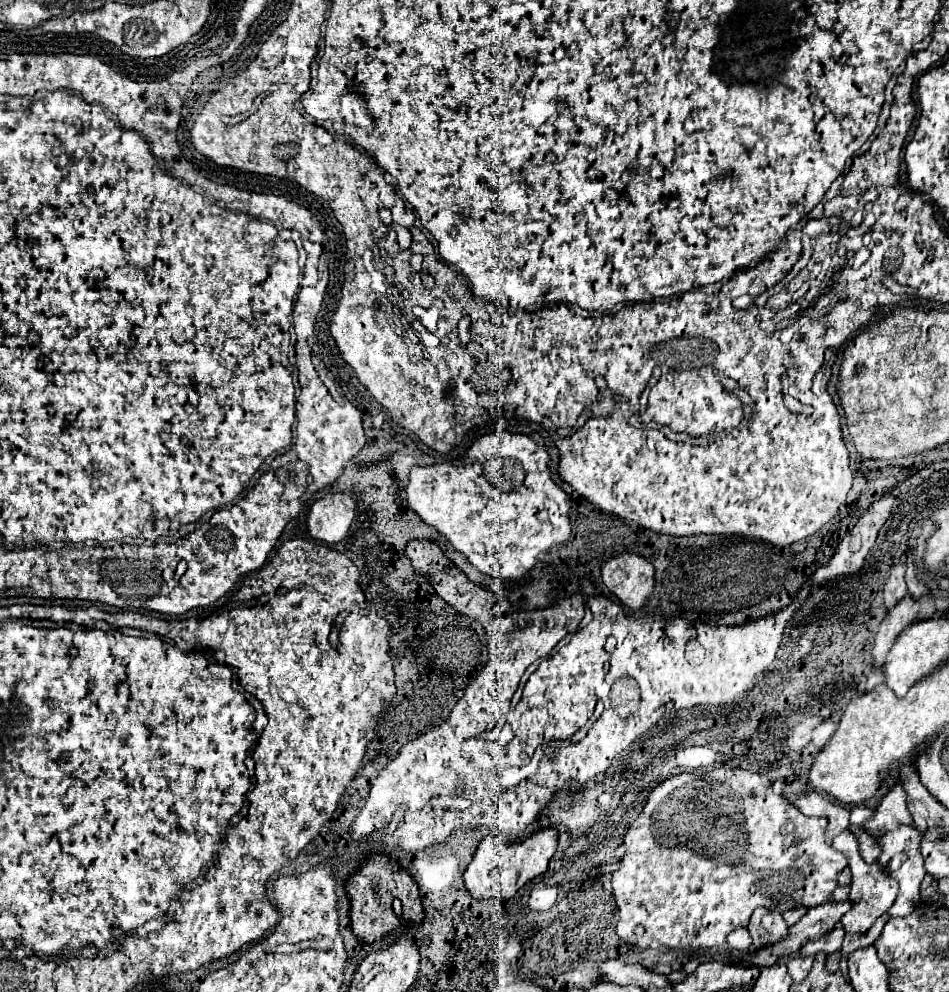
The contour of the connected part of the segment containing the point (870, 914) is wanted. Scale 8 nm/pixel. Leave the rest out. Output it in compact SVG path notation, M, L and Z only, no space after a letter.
M848 831L838 833L832 841L832 847L846 855L852 873L850 893L848 893L848 901L852 903L852 907L850 907L852 915L844 915L842 925L850 933L866 933L872 927L872 923L894 905L896 895L898 895L898 883L886 873L884 865L880 865L880 863L868 865L862 861L860 853L856 851L856 837L852 837L852 833L848 833Z

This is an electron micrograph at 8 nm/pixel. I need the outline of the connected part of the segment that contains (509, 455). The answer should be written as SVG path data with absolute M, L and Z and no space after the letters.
M508 431L490 433L490 435L484 435L478 441L474 441L472 447L460 459L456 459L452 463L440 463L440 465L428 465L428 467L414 467L410 471L410 481L408 481L408 487L406 487L408 507L414 513L418 513L428 525L436 527L442 535L446 535L448 541L454 545L454 549L460 551L460 553L464 553L468 557L468 561L478 571L482 571L486 575L492 575L496 579L520 579L520 577L524 577L528 573L528 569L532 569L536 565L536 559L538 559L540 553L548 551L552 545L566 543L568 537L570 537L570 519L568 519L570 503L568 503L568 497L562 491L562 487L554 483L548 465L550 465L548 453L544 449L540 449L538 444L530 436L520 433L508 433Z

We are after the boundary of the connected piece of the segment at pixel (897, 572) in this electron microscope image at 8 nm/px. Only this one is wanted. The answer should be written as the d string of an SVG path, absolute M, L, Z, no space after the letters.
M902 561L890 571L890 577L884 585L884 603L888 609L892 609L892 605L896 605L896 601L900 601L908 593L904 583L904 573L906 573L906 565Z

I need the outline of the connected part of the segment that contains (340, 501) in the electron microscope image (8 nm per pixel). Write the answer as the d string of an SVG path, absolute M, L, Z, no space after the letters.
M328 493L318 499L308 513L308 531L324 543L338 543L346 537L356 503L346 493Z

